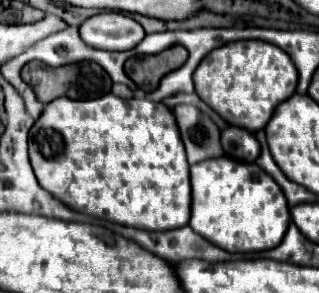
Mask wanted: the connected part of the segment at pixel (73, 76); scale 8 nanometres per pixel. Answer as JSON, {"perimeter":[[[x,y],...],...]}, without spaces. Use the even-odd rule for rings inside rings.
{"perimeter":[[[28,62],[22,68],[22,80],[26,84],[30,84],[36,90],[36,96],[40,102],[48,104],[60,96],[70,96],[70,98],[98,98],[110,92],[112,88],[112,80],[110,76],[94,62],[80,62],[80,64],[70,64],[70,66],[62,66],[62,68],[50,68],[42,62]]]}

